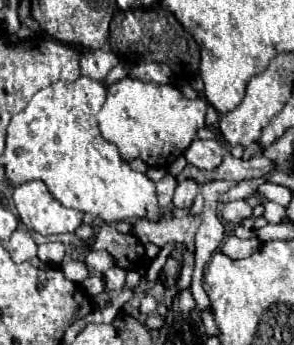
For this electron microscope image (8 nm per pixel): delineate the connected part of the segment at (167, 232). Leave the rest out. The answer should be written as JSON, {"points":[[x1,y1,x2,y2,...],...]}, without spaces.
{"points":[[183,216,183,218,163,218,159,222,137,220,131,226,131,232,143,242,151,242,159,248,168,243,183,244,189,252,195,248,195,232,201,224,201,216]]}

